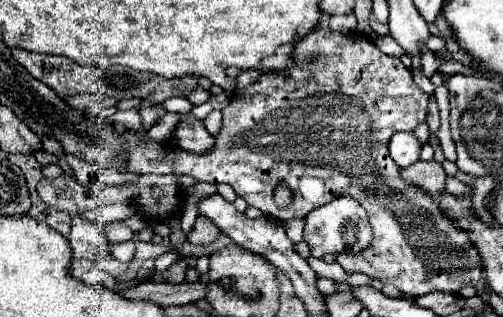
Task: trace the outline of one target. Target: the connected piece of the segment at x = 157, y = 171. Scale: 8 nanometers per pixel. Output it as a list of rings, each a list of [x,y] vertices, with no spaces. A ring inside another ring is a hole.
[[[329,27],[315,29],[313,33],[305,35],[295,45],[293,59],[295,59],[295,65],[291,69],[285,69],[283,73],[281,71],[261,73],[255,83],[251,83],[245,89],[233,93],[229,107],[223,109],[223,127],[221,127],[219,137],[215,139],[215,147],[217,147],[215,153],[205,153],[205,155],[183,153],[183,149],[173,149],[173,147],[167,147],[167,145],[157,143],[157,141],[143,143],[137,133],[129,133],[129,131],[123,133],[123,137],[127,137],[127,141],[131,141],[131,145],[127,145],[125,151],[121,151],[121,155],[125,155],[129,159],[129,171],[131,173],[137,173],[137,175],[167,175],[167,173],[173,173],[173,175],[191,175],[195,181],[227,183],[227,185],[231,185],[235,189],[237,197],[243,197],[247,201],[247,205],[253,205],[259,211],[263,211],[263,215],[275,217],[279,221],[303,219],[309,211],[313,211],[313,209],[329,203],[335,197],[353,197],[353,199],[357,199],[365,207],[365,211],[369,215],[369,223],[373,227],[373,247],[367,249],[367,251],[363,251],[363,253],[359,253],[359,255],[347,255],[347,253],[339,255],[337,257],[337,263],[347,273],[365,273],[365,275],[369,275],[373,279],[379,279],[381,283],[395,285],[405,295],[419,295],[419,293],[431,293],[431,291],[457,293],[457,289],[461,289],[463,285],[477,285],[477,281],[483,277],[483,267],[481,267],[481,261],[479,261],[479,253],[475,253],[475,247],[467,241],[467,233],[459,233],[459,229],[455,229],[451,225],[451,221],[447,221],[439,213],[439,209],[435,209],[435,203],[431,201],[431,197],[423,197],[423,193],[415,193],[415,189],[407,189],[407,185],[403,185],[403,181],[399,181],[399,167],[389,157],[387,145],[391,136],[401,131],[413,132],[415,127],[417,127],[417,123],[425,121],[425,117],[427,117],[427,99],[429,97],[427,97],[427,93],[423,89],[419,89],[415,85],[415,81],[411,77],[411,71],[397,57],[389,57],[389,55],[381,53],[379,47],[373,41],[369,41],[367,37],[363,37],[359,33],[357,33],[357,37],[353,37],[353,35],[341,35],[341,33],[331,31]],[[281,183],[285,183],[287,189],[291,189],[291,193],[293,193],[293,201],[287,207],[279,207],[273,201],[273,193],[275,193],[275,189]]]

